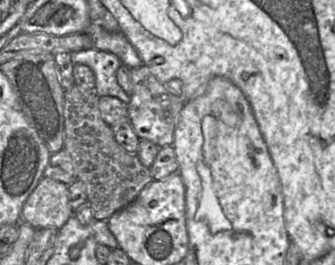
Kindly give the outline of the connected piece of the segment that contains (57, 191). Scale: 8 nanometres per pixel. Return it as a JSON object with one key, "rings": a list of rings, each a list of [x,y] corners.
{"rings":[[[42,176],[23,204],[20,221],[36,229],[59,230],[72,215],[74,211],[69,201],[68,185]]]}

